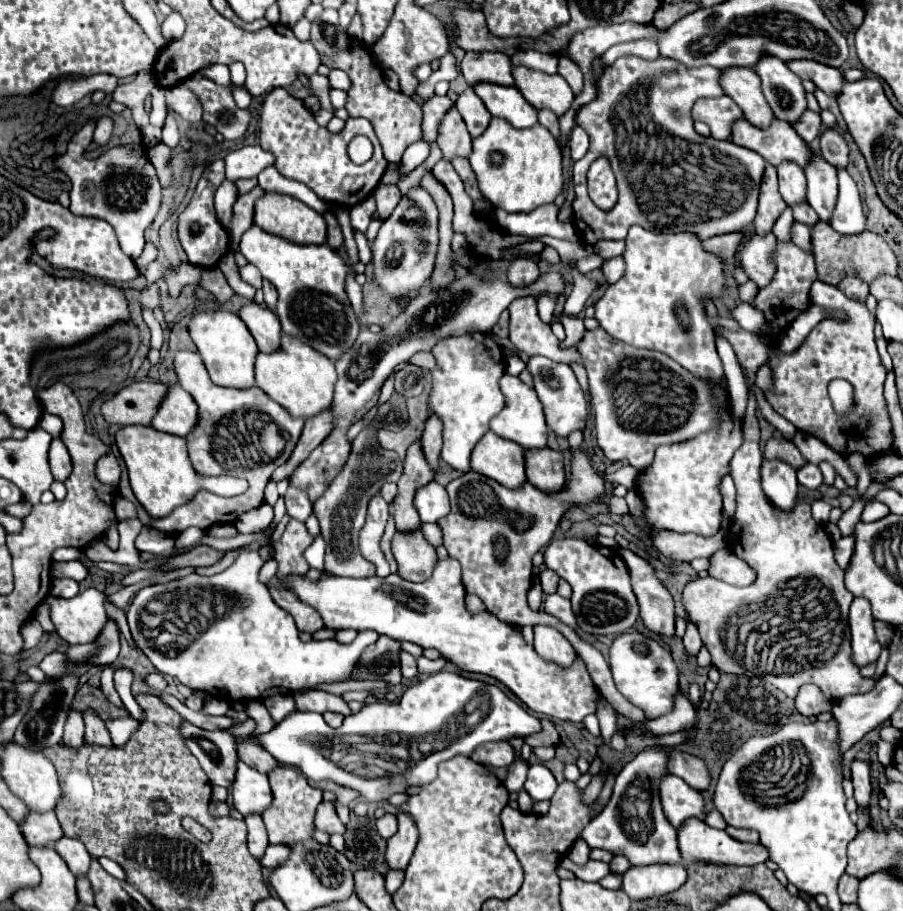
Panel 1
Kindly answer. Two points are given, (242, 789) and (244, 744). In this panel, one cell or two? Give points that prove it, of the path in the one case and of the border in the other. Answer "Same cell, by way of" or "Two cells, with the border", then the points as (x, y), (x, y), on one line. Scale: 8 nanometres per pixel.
Two cells, with the border (241, 760), (243, 761), (243, 764), (249, 765), (252, 769), (256, 769), (256, 771), (259, 771), (260, 773), (263, 773), (264, 775), (268, 776)

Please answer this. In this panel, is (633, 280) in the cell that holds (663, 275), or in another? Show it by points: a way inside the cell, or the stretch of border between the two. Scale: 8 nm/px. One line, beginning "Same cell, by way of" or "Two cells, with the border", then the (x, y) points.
Same cell, by way of (648, 282)

